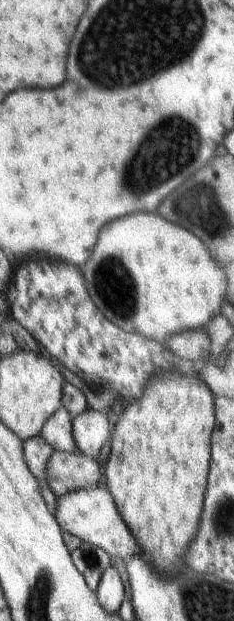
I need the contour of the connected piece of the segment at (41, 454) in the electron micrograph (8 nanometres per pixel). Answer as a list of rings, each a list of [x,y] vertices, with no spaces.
[[[39,435],[23,442],[24,458],[28,463],[31,473],[38,479],[45,503],[50,507],[50,512],[56,512],[57,496],[51,491],[46,480],[45,466],[53,448]]]

